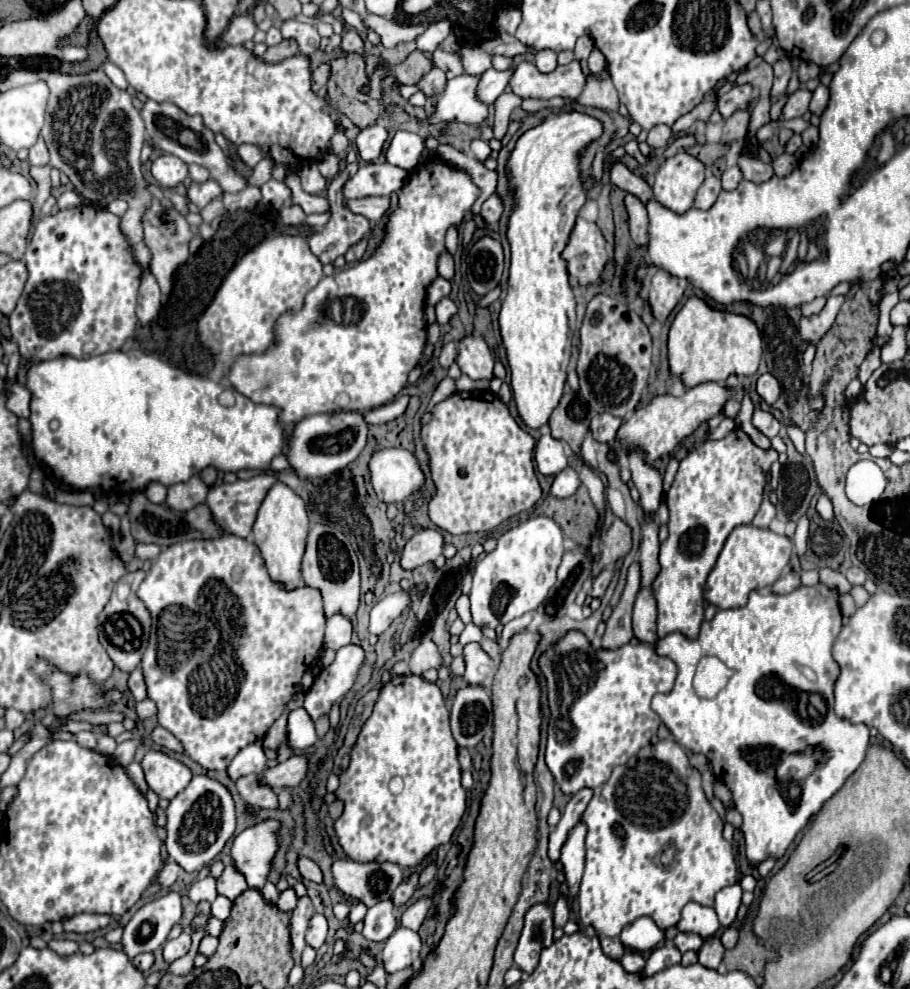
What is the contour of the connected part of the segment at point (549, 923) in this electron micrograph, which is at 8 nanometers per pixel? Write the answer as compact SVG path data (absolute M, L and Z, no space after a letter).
M550 902L534 904L524 916L524 928L514 952L514 962L520 970L532 972L538 964L542 948L554 942L554 906Z

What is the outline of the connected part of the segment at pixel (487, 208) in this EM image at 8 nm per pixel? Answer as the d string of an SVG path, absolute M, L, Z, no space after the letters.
M496 192L482 204L482 210L480 210L480 214L484 216L484 220L488 224L498 222L500 216L502 216L502 212L504 212L504 204L502 204L502 198Z

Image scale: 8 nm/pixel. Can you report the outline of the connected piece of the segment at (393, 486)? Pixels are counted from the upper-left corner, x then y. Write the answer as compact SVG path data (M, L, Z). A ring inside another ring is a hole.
M382 448L378 452L374 452L374 456L370 458L370 478L372 478L372 486L374 492L378 494L378 498L382 502L406 502L408 496L414 496L414 508L418 508L420 504L420 486L424 484L424 474L418 468L416 458L402 448Z

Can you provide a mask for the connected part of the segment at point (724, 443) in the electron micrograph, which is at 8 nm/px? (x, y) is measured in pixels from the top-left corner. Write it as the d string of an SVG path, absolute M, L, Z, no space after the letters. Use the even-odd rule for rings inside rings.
M734 428L734 430L732 430L726 438L722 438L722 440L706 440L706 442L702 442L696 450L692 450L692 452L680 462L680 468L678 468L678 472L676 472L674 484L672 484L672 488L668 490L668 510L670 510L668 532L670 532L670 536L668 536L668 540L662 542L662 546L660 546L660 574L658 574L658 578L654 580L654 598L656 598L656 604L658 604L658 638L668 636L670 632L682 632L686 638L696 638L696 636L698 636L700 622L704 620L704 598L702 598L704 582L706 582L706 578L708 578L708 574L710 574L710 570L712 570L712 566L714 566L714 562L716 562L716 558L718 558L718 554L720 554L720 550L722 550L722 546L724 546L728 534L730 534L736 526L740 526L740 524L750 524L750 522L754 520L756 512L760 510L760 502L762 502L762 496L764 496L764 488L766 488L766 484L768 484L768 472L770 472L772 462L776 462L776 460L778 460L778 452L776 452L774 448L764 450L764 448L756 446L756 444L750 440L750 436L748 436L742 428Z

